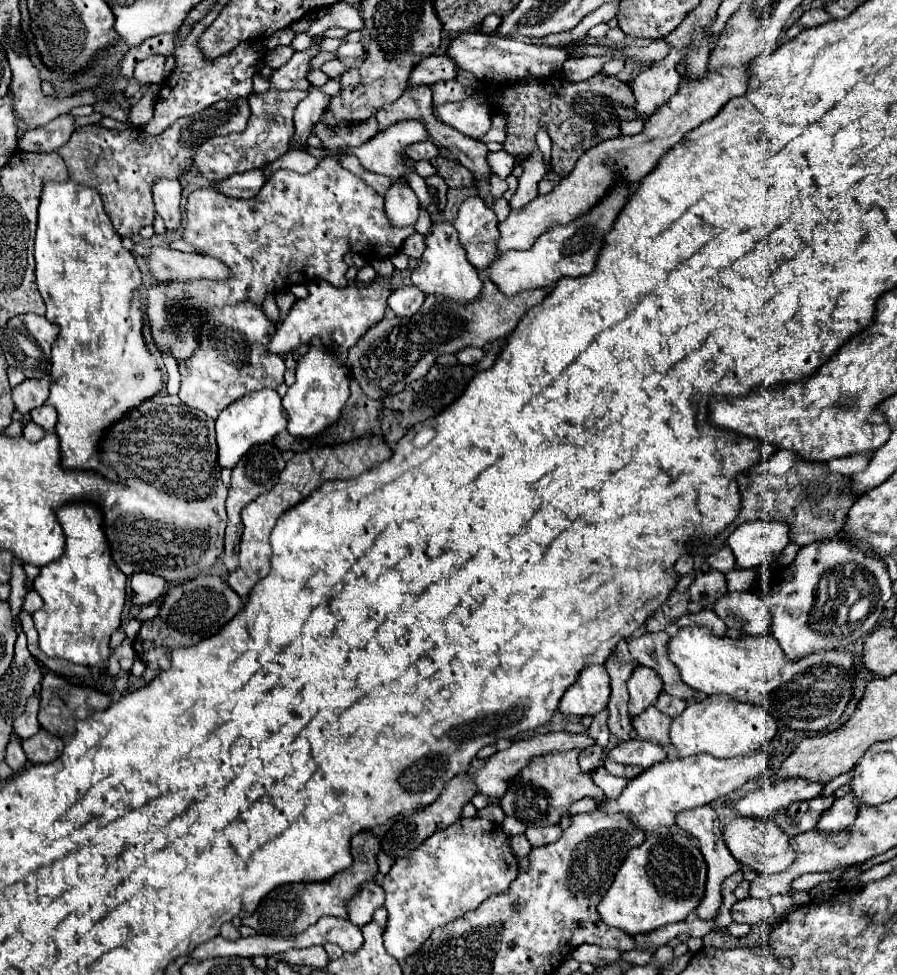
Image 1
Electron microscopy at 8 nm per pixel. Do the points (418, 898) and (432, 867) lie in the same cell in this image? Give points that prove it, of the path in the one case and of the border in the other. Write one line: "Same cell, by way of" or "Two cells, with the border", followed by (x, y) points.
Same cell, by way of (416, 897), (419, 883)

